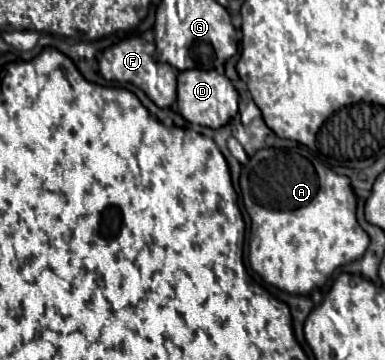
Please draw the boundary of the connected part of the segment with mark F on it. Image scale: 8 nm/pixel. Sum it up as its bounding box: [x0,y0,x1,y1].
[99,37,177,107]

